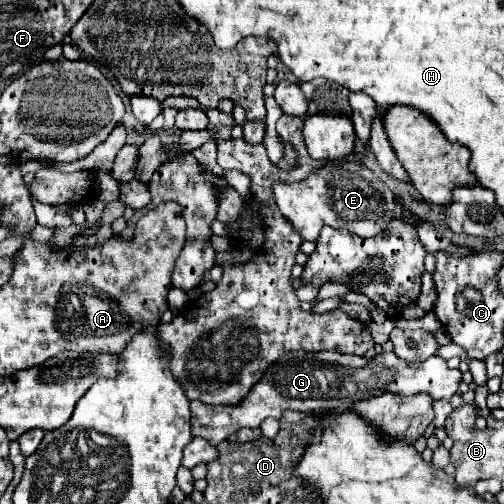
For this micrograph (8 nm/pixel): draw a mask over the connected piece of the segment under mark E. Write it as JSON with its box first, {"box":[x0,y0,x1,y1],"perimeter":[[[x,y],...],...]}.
{"box":[274,161,398,241],"perimeter":[[[348,161],[324,167],[320,173],[300,183],[276,183],[274,195],[282,215],[296,227],[296,231],[306,241],[318,241],[320,229],[324,225],[330,225],[334,229],[348,229],[358,237],[386,235],[388,223],[396,219],[398,207],[394,191],[382,179],[378,179],[376,173],[366,169],[364,177],[364,165]]]}

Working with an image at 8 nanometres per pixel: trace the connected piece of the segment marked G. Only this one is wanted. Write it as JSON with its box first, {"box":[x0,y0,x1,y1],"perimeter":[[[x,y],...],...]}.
{"box":[192,351,460,445],"perimeter":[[[290,351],[284,353],[278,361],[264,373],[264,377],[256,383],[256,387],[252,387],[248,397],[238,407],[210,407],[202,401],[192,401],[192,435],[204,437],[212,445],[218,445],[220,441],[228,439],[228,435],[244,427],[258,429],[260,423],[268,417],[280,419],[286,409],[304,413],[318,413],[320,409],[344,411],[354,401],[362,401],[380,393],[396,393],[400,397],[428,393],[432,399],[450,399],[460,389],[460,371],[448,369],[440,355],[412,365],[396,357],[396,353],[380,353],[374,359],[366,359],[338,351]]]}

